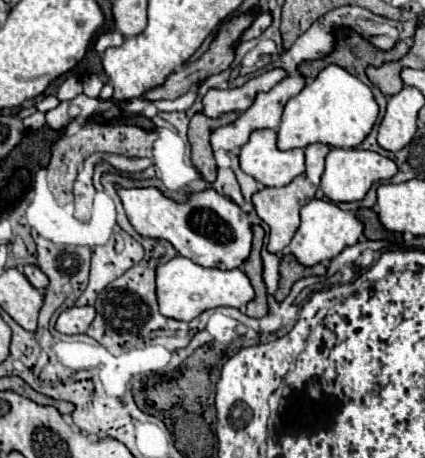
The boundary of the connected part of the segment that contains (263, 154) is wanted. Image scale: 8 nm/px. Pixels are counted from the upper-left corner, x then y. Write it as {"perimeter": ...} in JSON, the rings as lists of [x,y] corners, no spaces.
{"perimeter":[[[253,131],[239,153],[241,169],[267,187],[289,185],[297,175],[305,171],[303,149],[279,151],[275,143],[277,131]]]}

